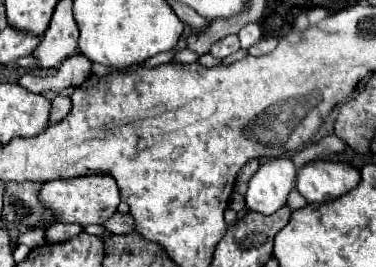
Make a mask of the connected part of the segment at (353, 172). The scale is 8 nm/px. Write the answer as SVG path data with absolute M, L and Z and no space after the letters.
M317 159L297 173L297 191L309 203L323 203L345 195L359 183L359 171L351 163Z

